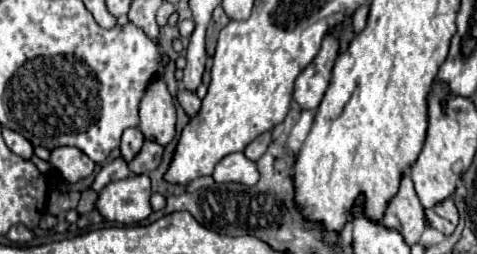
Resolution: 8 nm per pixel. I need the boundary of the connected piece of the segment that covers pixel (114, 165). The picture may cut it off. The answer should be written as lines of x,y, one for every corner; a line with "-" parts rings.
119,157
119,159
115,159
115,161
111,161
111,163
103,165
103,169
97,173
97,177
95,177
95,181
93,181
91,189
99,193
105,185
109,185
109,183
113,183
113,181
127,179
127,177
129,177
129,173
131,173
131,171
129,171
127,163

